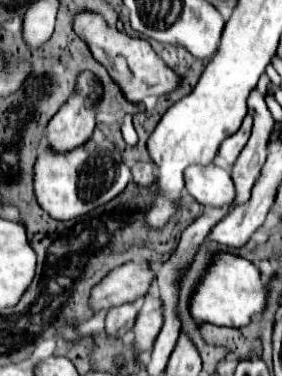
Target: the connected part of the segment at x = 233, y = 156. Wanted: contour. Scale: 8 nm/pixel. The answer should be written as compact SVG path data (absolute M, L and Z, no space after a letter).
M247 115L247 119L243 119L243 127L241 127L235 135L231 135L231 139L225 139L225 141L221 143L219 155L217 155L217 161L215 161L215 163L217 163L217 165L227 165L227 167L231 167L231 165L237 161L239 153L243 151L243 147L247 145L249 133L251 133L251 117Z

